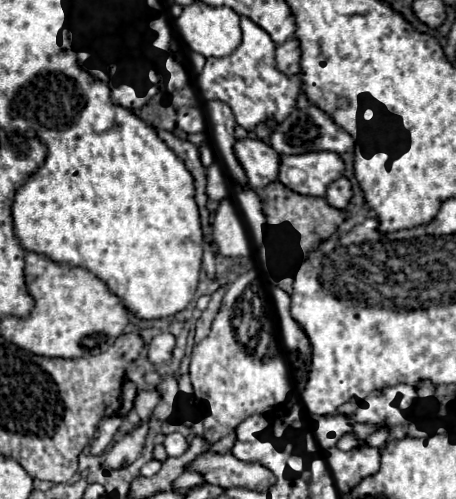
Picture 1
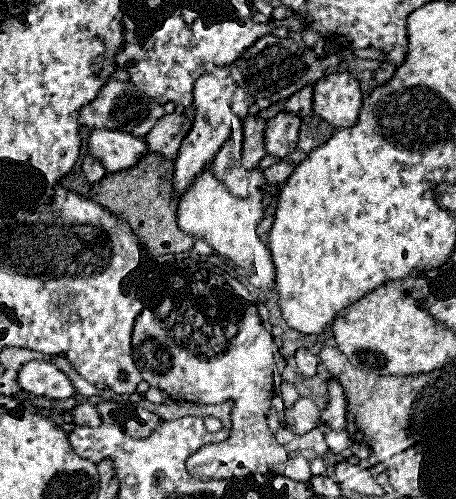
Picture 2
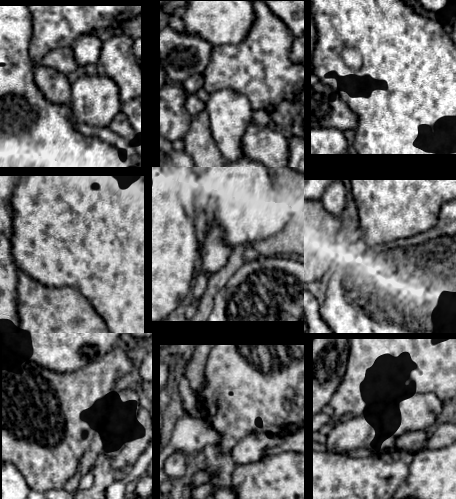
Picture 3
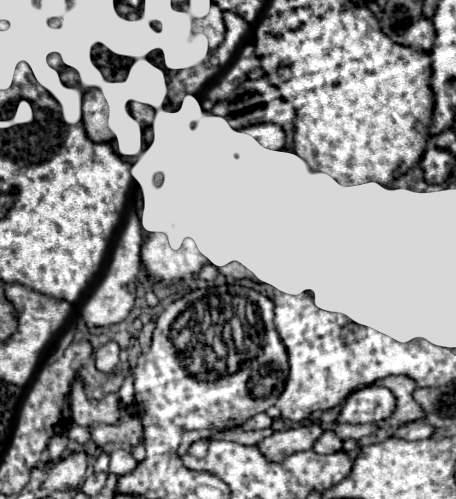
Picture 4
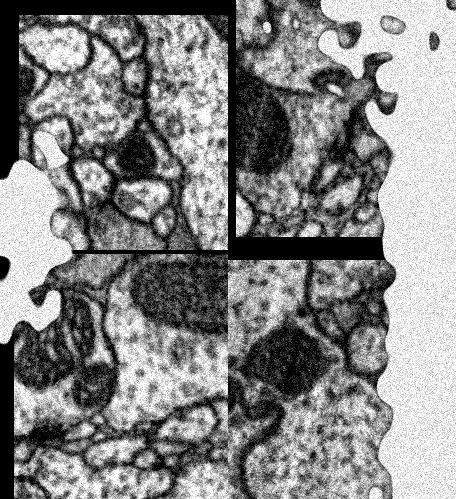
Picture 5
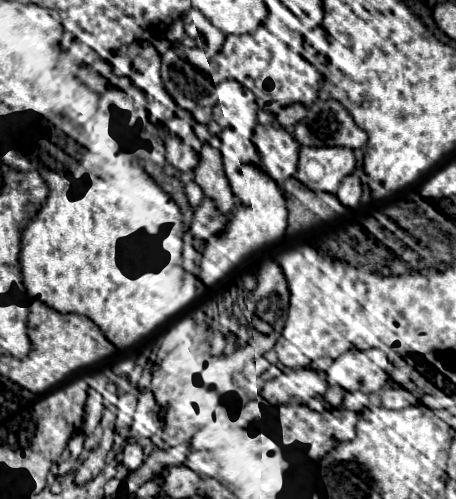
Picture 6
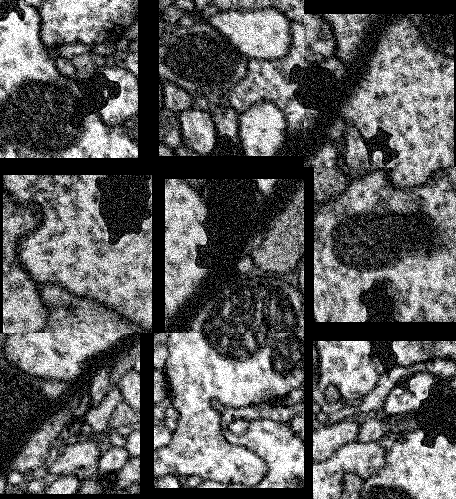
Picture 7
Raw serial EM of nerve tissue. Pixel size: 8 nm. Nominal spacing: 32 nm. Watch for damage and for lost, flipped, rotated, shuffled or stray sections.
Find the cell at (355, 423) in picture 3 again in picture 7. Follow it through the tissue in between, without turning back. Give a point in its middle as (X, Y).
(320, 445)

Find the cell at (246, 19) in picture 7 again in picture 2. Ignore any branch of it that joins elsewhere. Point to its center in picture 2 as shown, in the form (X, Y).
(218, 41)

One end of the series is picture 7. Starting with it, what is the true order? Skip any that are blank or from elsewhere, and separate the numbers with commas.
7, 2, 4, 5, 1, 6, 3

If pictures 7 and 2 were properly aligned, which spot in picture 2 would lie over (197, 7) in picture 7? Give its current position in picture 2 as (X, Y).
(271, 16)

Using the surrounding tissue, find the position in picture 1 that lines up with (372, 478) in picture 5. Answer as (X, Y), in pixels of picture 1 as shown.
(143, 211)

